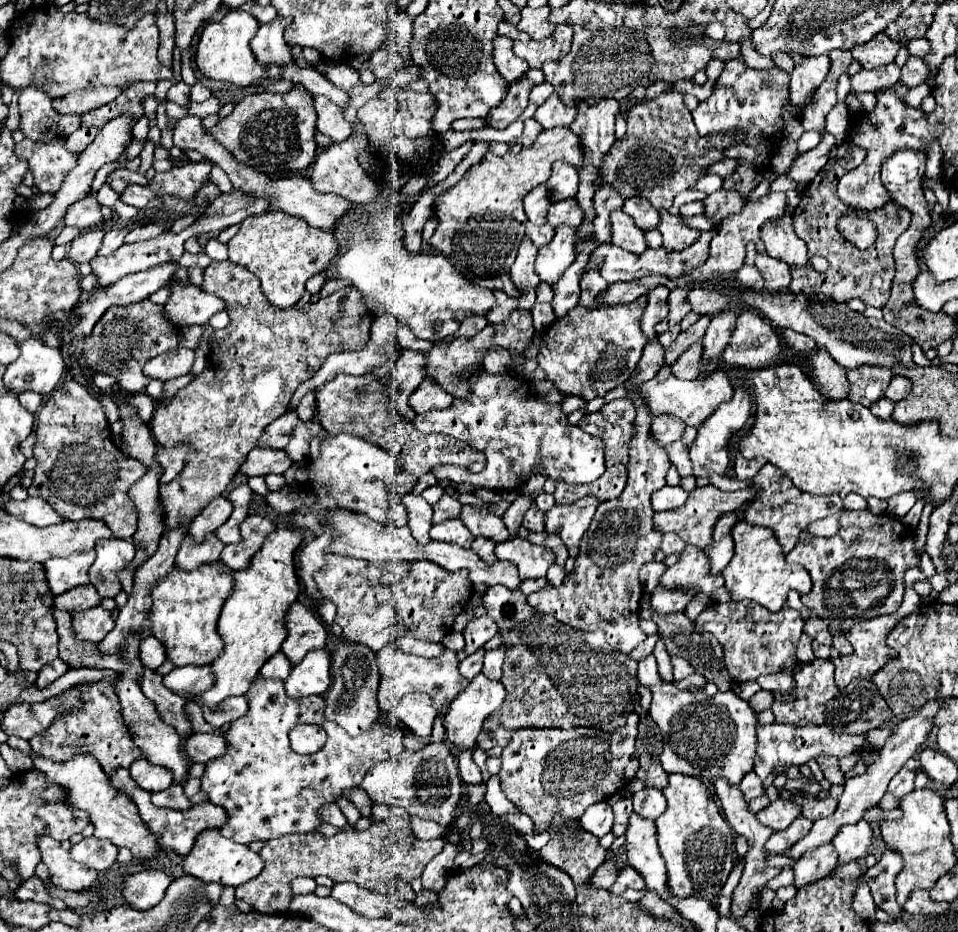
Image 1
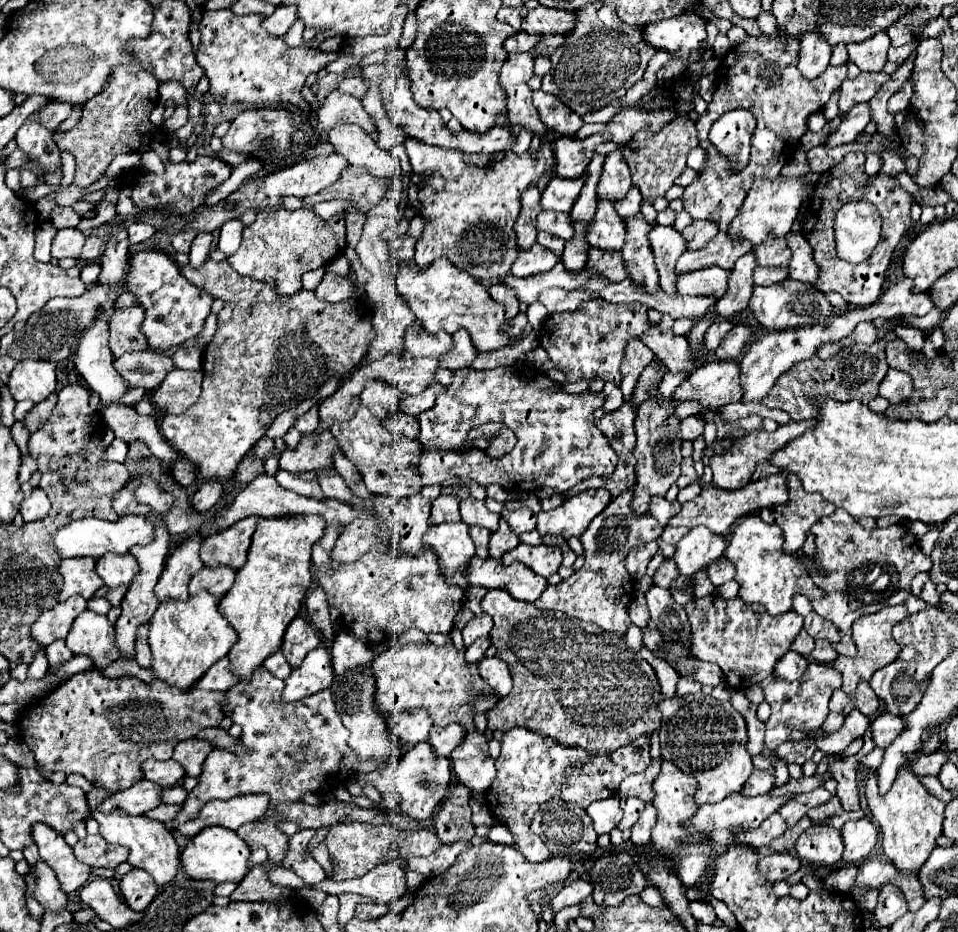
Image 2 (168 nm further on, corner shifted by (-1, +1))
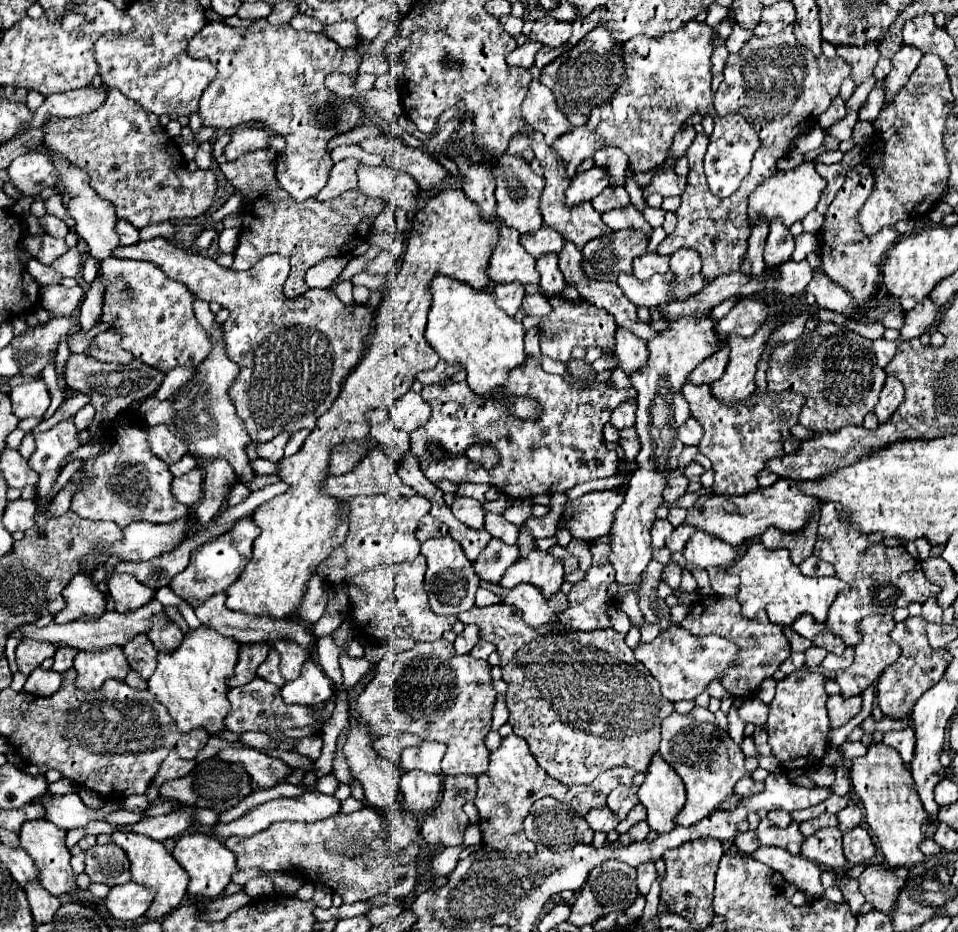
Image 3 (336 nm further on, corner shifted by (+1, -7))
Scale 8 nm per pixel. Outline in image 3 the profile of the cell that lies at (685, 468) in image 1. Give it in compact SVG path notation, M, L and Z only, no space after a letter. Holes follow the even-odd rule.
M673 477L673 479L669 481L665 493L663 493L665 503L675 503L677 499L681 499L681 497L685 495L687 487L689 487L689 479L687 479L687 477Z

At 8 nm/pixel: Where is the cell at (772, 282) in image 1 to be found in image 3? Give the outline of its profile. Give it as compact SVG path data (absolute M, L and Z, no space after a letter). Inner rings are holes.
M781 221L771 223L771 231L765 245L765 265L781 265L791 259L793 253L793 235Z

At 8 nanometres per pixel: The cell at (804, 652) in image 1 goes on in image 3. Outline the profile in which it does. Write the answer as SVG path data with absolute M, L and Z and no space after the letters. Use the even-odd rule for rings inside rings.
M785 627L785 635L789 639L789 645L791 645L791 651L793 653L805 653L811 647L811 641L805 641L805 637L793 633L791 627Z

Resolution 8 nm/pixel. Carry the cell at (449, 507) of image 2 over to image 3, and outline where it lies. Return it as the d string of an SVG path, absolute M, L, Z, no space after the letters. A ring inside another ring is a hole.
M425 515L421 519L421 525L417 529L417 539L423 543L427 539L433 537L445 537L447 535L447 525L443 525L441 521L437 521L433 515Z

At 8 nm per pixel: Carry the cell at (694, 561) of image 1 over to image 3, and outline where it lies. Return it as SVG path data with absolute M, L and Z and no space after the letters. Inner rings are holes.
M695 531L683 549L685 561L695 567L727 567L737 559L737 549L705 531Z

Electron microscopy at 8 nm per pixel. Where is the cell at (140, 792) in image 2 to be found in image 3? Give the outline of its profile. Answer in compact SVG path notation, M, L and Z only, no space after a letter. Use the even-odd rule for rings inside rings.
M69 793L69 795L55 795L53 801L45 803L45 811L47 811L45 819L69 831L69 829L87 827L89 821L105 821L111 813L117 813L119 809L123 807L115 801L105 801L103 807L93 809L87 807L77 793Z

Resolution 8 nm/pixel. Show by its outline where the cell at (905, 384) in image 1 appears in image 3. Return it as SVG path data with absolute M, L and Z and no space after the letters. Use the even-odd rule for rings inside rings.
M887 377L885 389L881 391L879 403L875 407L875 415L879 417L879 423L885 423L897 411L897 407L901 403L903 403L903 385L901 385L901 381L897 381L895 377Z

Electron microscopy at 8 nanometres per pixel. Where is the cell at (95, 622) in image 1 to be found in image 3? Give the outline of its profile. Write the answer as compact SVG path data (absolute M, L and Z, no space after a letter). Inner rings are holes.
M113 645L99 651L79 649L73 667L77 671L77 685L81 689L99 689L107 679L125 679L129 665L125 661L123 649Z

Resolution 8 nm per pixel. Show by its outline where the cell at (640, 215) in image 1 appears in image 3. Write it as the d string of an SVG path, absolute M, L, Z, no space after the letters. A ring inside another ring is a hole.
M623 187L617 189L605 189L601 197L595 197L591 201L599 213L607 213L613 209L625 209L629 205L629 193Z

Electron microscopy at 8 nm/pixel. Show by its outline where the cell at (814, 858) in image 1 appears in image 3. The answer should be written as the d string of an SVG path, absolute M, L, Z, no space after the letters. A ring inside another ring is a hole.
M819 829L817 833L805 837L801 845L801 855L821 867L841 869L847 865L841 837L843 833L839 829Z

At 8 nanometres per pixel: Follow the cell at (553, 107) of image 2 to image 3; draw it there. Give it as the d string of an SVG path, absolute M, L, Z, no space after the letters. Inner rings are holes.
M531 81L529 93L523 101L523 119L531 129L545 135L547 145L573 129L567 117L557 109L553 91L539 81Z

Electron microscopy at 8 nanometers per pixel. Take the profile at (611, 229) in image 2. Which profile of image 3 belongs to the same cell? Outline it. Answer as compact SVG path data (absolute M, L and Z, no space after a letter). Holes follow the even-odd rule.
M527 131L527 139L531 141L531 147L535 151L535 157L539 159L541 167L543 167L543 177L545 177L545 189L541 191L541 201L539 201L539 211L543 215L543 223L555 231L559 231L567 241L575 243L579 249L583 249L583 245L587 241L591 241L593 237L603 237L603 235L611 235L613 229L609 229L603 219L601 213L597 213L593 209L591 203L585 205L575 205L573 209L563 205L565 199L565 189L569 187L569 177L565 177L565 169L561 169L561 159L557 157L557 153L553 153L553 149L545 143L545 139L541 137L541 133L535 131Z

